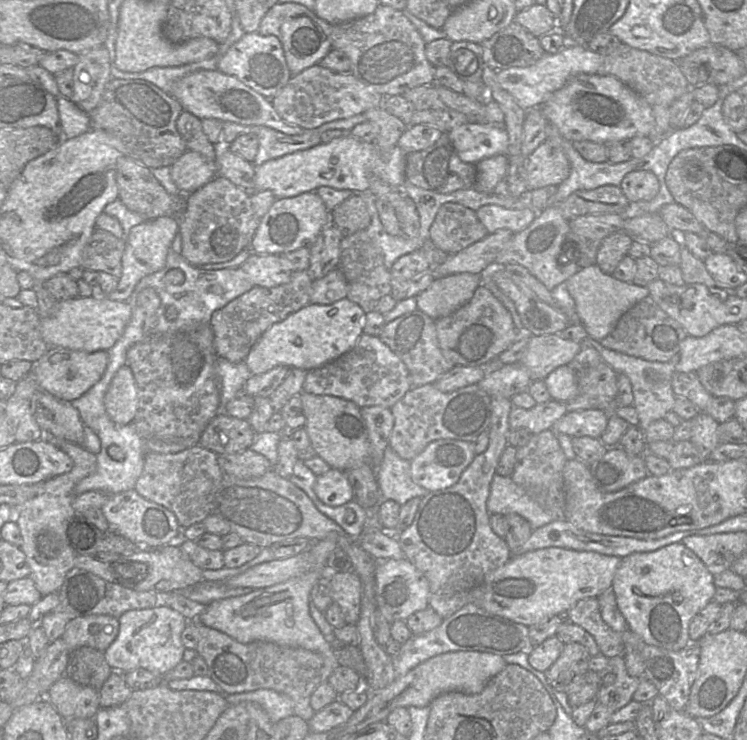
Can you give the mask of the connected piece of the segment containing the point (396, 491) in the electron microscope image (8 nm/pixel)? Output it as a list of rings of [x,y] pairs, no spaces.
[[[389,444],[384,451],[381,465],[376,469],[376,479],[382,493],[382,500],[394,500],[401,506],[414,497],[422,498],[430,492],[412,480],[410,461],[401,458]]]

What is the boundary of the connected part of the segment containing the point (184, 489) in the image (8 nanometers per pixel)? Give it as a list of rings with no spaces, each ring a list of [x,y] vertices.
[[[200,445],[177,453],[148,451],[141,476],[134,489],[147,500],[160,504],[175,514],[182,528],[202,522],[210,515],[210,494],[221,484],[224,477],[218,454]]]

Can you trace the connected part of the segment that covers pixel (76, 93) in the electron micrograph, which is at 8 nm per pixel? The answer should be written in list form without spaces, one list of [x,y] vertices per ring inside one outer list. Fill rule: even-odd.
[[[100,46],[80,54],[79,60],[72,70],[73,91],[69,100],[88,114],[96,108],[101,100],[105,86],[112,79],[107,49],[104,46]]]

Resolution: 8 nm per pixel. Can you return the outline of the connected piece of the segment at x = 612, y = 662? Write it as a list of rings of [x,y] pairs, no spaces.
[[[623,656],[610,658],[607,666],[598,674],[600,687],[595,700],[614,712],[632,700],[642,680],[628,674]]]

